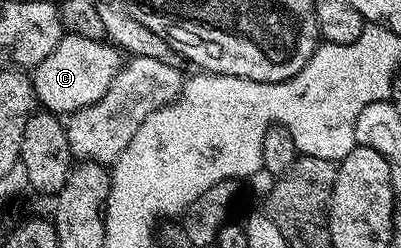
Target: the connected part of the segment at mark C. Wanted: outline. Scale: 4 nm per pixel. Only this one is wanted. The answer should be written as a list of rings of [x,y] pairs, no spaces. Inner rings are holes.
[[[66,34],[60,44],[44,56],[42,63],[33,67],[32,85],[37,105],[52,114],[69,116],[75,110],[96,104],[96,100],[108,92],[123,65],[123,55],[109,41],[97,42],[79,34]]]

